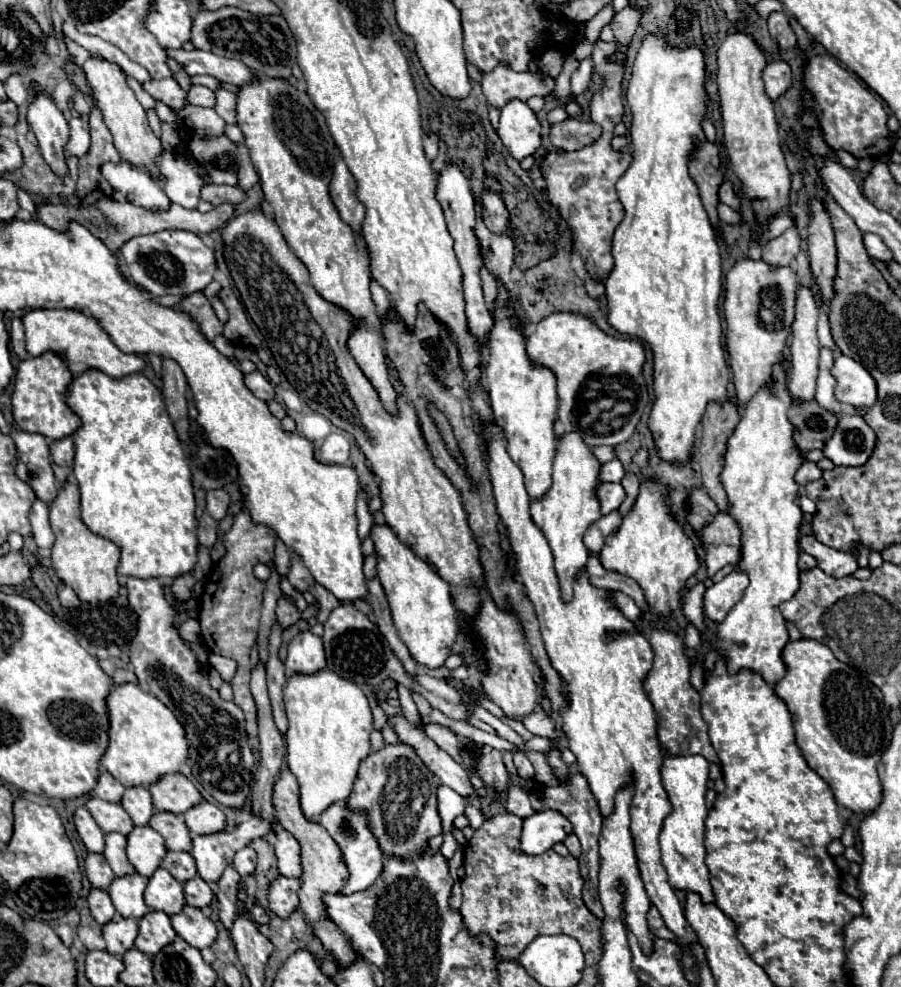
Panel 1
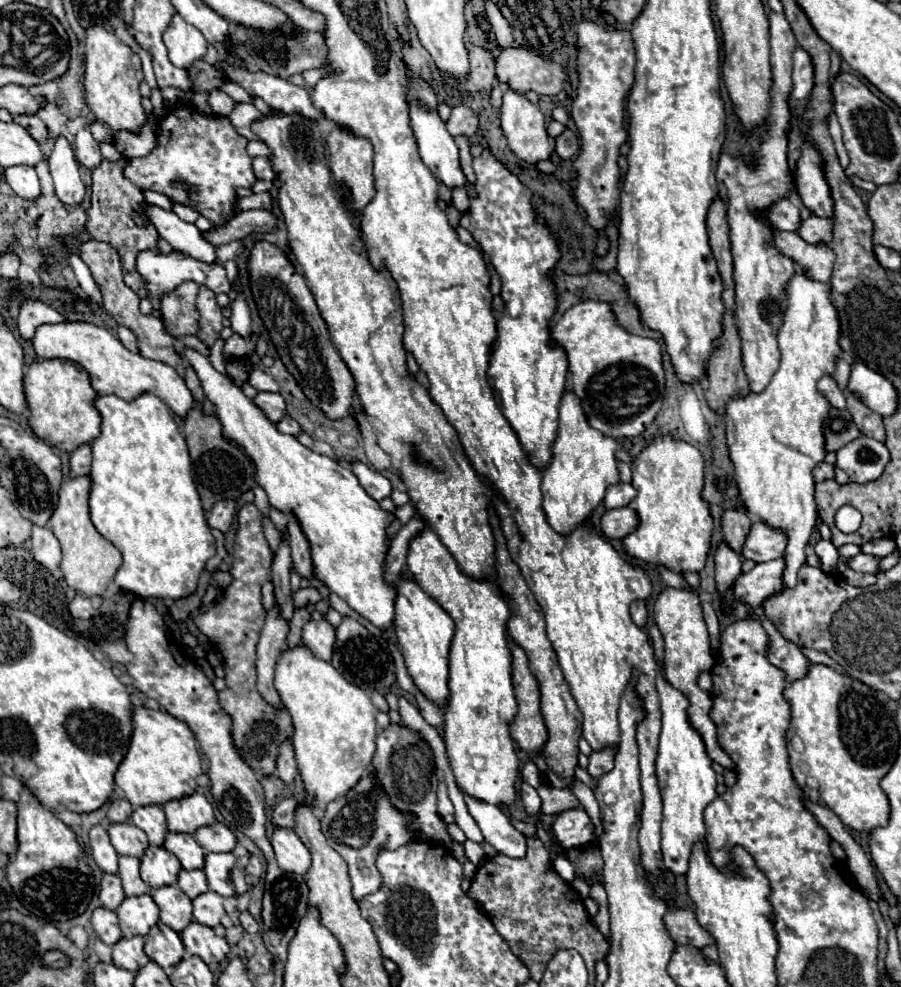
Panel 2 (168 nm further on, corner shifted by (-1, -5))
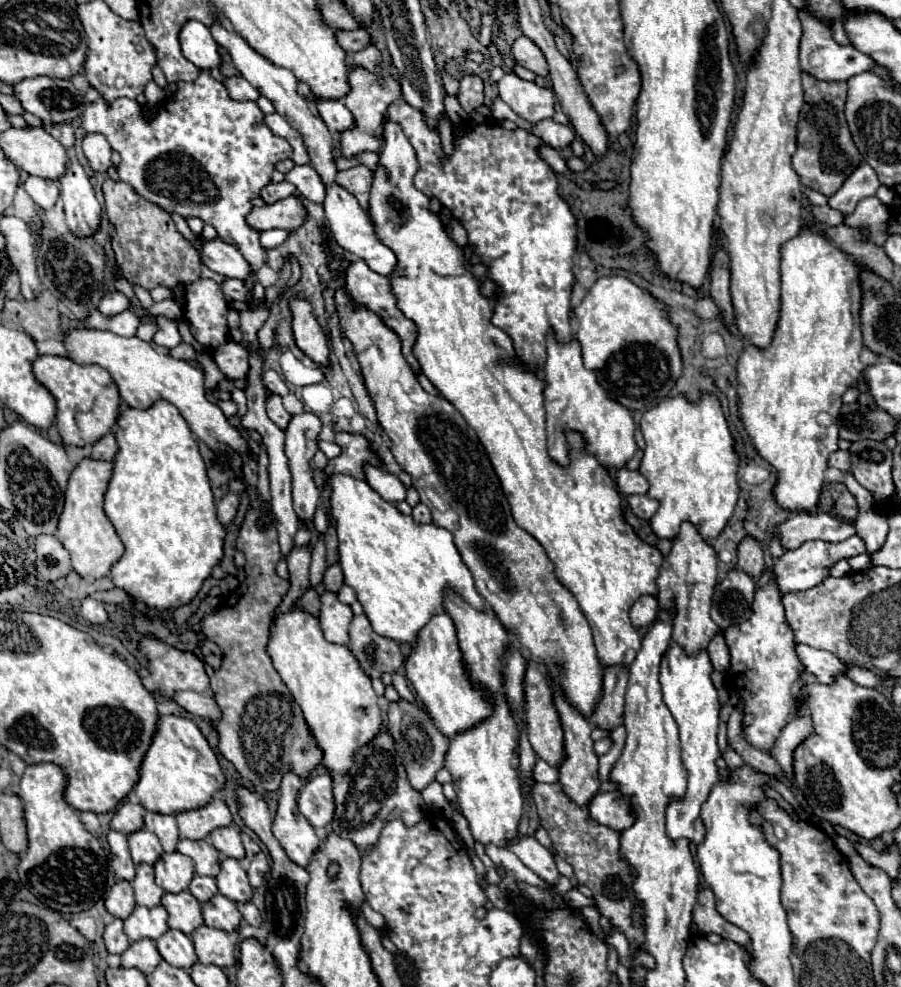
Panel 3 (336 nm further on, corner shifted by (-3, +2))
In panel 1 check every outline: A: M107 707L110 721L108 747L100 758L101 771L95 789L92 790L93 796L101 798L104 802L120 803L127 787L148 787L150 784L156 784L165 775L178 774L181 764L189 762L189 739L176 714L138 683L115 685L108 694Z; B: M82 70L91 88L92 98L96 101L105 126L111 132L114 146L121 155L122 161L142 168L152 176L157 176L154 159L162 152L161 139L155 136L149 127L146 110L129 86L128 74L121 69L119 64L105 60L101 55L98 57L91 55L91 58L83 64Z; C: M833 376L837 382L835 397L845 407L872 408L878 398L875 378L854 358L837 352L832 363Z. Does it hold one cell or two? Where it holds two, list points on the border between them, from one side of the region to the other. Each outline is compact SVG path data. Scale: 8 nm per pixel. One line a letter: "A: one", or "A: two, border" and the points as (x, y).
A: two, border (101, 770), (105, 770), (125, 788)
B: one
C: one

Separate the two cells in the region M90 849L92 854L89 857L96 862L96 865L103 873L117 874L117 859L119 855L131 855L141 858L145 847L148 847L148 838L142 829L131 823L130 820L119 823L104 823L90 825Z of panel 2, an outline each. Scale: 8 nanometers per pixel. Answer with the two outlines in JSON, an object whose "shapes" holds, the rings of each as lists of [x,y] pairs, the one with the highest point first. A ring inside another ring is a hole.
{"shapes":[[[[130,820],[106,823],[106,832],[108,832],[110,842],[118,855],[131,855],[141,858],[145,847],[149,845],[144,831],[136,827]]],[[[104,823],[90,825],[90,849],[92,854],[89,857],[96,862],[96,865],[103,873],[117,874],[117,859],[119,857],[114,846],[110,842],[106,825]]]]}

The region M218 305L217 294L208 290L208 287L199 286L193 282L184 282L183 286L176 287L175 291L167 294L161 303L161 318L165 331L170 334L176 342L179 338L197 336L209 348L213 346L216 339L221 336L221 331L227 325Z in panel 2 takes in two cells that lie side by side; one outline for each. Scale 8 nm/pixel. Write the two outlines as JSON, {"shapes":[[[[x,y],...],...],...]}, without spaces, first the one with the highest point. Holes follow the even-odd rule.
{"shapes":[[[[184,282],[175,291],[167,294],[161,303],[161,318],[165,331],[176,342],[179,338],[197,336],[200,332],[200,315],[197,308],[199,285]]],[[[199,286],[197,308],[200,315],[200,332],[197,337],[209,348],[221,336],[221,331],[227,325],[218,305],[217,294],[208,290],[208,287]]]]}

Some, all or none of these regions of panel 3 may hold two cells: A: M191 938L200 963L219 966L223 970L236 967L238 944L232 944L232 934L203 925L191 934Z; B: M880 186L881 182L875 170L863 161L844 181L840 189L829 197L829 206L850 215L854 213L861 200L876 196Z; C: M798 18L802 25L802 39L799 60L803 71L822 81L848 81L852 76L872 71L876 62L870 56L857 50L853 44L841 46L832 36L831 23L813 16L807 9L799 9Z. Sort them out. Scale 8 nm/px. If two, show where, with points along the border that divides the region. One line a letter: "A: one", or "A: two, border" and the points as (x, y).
A: one
B: one
C: one

